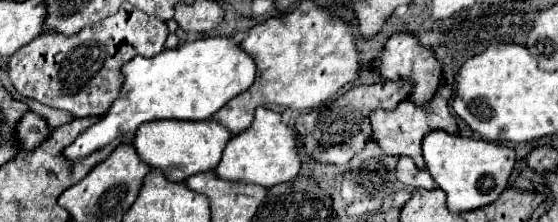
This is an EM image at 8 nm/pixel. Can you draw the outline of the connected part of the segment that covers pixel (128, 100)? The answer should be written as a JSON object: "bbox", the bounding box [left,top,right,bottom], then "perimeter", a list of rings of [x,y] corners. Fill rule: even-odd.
{"bbox":[62,38,256,162],"perimeter":[[[204,38],[186,42],[172,50],[162,50],[154,58],[142,58],[136,56],[128,64],[124,64],[122,70],[122,88],[118,98],[112,102],[112,106],[100,116],[96,124],[92,124],[88,130],[84,130],[62,154],[70,162],[78,162],[80,158],[90,156],[96,150],[102,150],[104,146],[112,144],[114,140],[120,140],[120,144],[128,144],[134,140],[136,130],[140,124],[152,122],[152,120],[208,120],[220,106],[224,106],[228,100],[244,92],[252,86],[256,76],[256,64],[254,60],[240,50],[238,44],[234,44],[230,38]]]}

